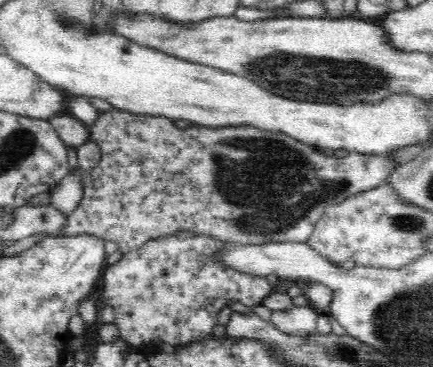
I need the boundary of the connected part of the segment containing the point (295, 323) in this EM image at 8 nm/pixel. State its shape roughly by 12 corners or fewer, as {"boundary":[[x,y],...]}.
{"boundary":[[311,305],[274,310],[271,322],[290,336],[317,331]]}

